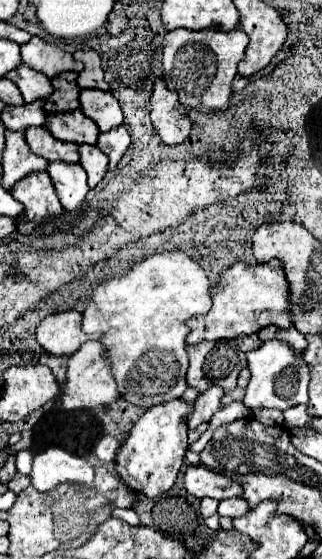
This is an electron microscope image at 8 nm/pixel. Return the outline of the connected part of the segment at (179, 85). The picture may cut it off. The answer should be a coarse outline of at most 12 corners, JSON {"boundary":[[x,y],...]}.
{"boundary":[[178,28],[164,78],[188,110],[226,110],[246,34]]}

